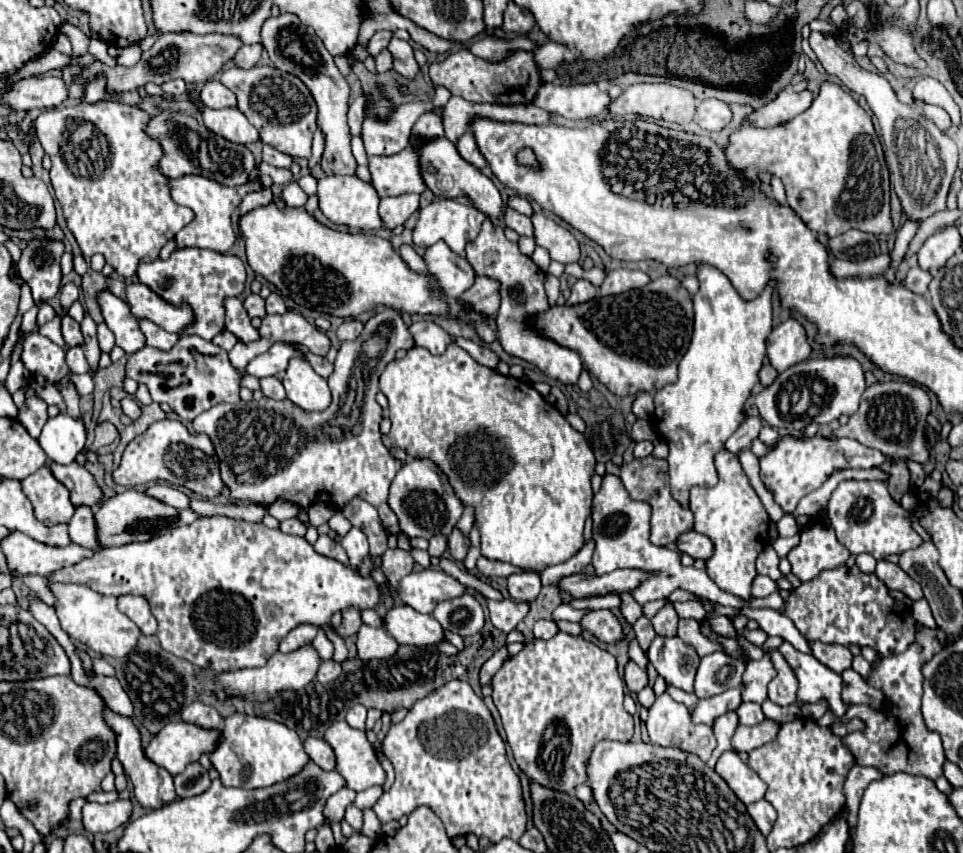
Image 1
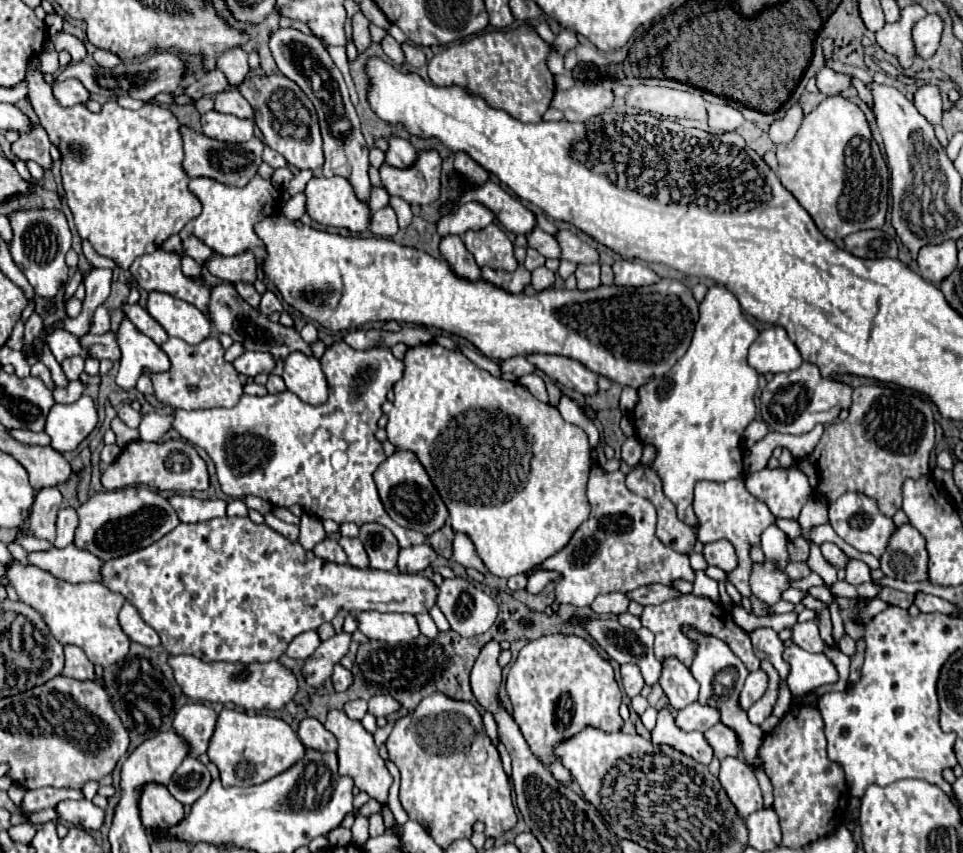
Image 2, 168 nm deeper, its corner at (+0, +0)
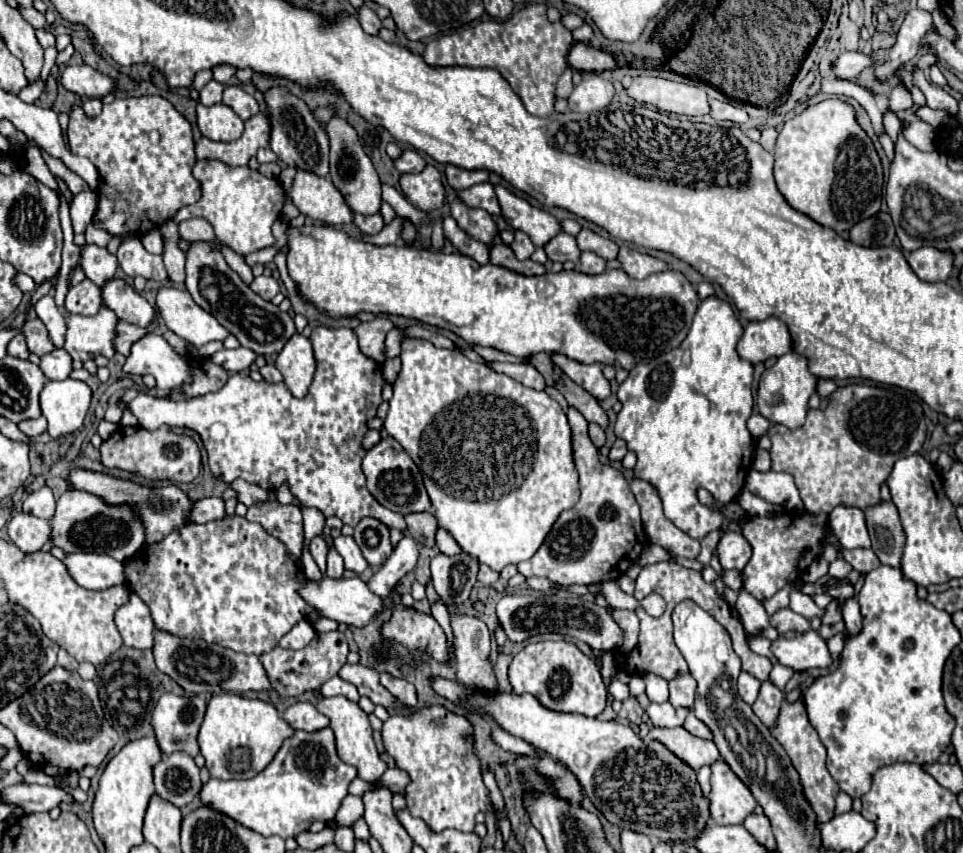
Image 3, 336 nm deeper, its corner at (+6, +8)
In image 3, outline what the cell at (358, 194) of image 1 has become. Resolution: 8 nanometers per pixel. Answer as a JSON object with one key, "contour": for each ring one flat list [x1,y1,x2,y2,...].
{"contour":[[297,170,289,198,301,214,313,220,331,226,349,224,353,220,353,212,345,204,341,192,337,192,337,186,329,178,317,176,315,172]]}

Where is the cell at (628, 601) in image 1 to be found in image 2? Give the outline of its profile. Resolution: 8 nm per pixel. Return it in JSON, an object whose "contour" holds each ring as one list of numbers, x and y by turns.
{"contour":[[621,592,599,594,591,604,595,614,613,614,613,616,617,616,621,612,627,612,627,606,629,606,629,600]]}

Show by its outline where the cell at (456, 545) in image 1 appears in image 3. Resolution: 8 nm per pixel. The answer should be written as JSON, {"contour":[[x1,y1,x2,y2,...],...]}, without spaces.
{"contour":[[419,512,419,514,407,514,405,516,409,534,423,546,435,548,435,534,437,534,437,518,431,512]]}

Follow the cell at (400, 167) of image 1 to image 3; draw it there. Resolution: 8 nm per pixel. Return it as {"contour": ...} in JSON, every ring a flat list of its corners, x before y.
{"contour":[[427,164,423,172,413,172,413,174,401,174,399,178,403,194,409,198,409,202,423,210,437,210,443,204,445,198,445,188,441,184,441,174,435,166]]}

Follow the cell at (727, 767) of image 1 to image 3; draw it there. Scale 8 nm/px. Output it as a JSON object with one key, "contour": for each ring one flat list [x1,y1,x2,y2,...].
{"contour":[[717,760,711,776,711,818,715,824,741,824,747,814,751,814,757,806,749,788,737,780,737,774,725,764,725,760]]}

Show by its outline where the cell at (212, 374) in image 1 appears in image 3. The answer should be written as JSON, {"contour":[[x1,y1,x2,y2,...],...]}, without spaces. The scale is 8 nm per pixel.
{"contour":[[167,330,163,334,163,338,171,344,171,348,189,364,189,376,191,376,191,382,189,384,183,384,179,390,185,394,185,396,201,396,201,394,207,394,207,392,219,392,229,374,225,368,213,364,209,360,209,356,199,356,193,352,193,348,189,346,187,340,181,340,177,334,173,334,171,330]]}

